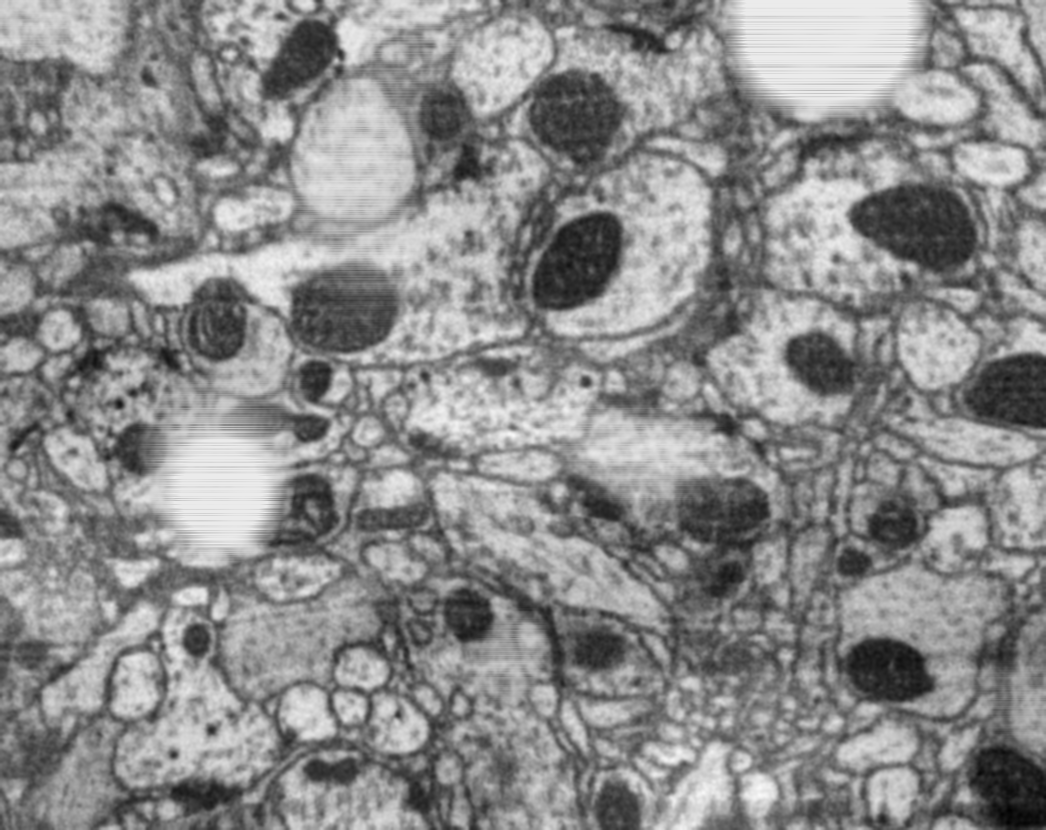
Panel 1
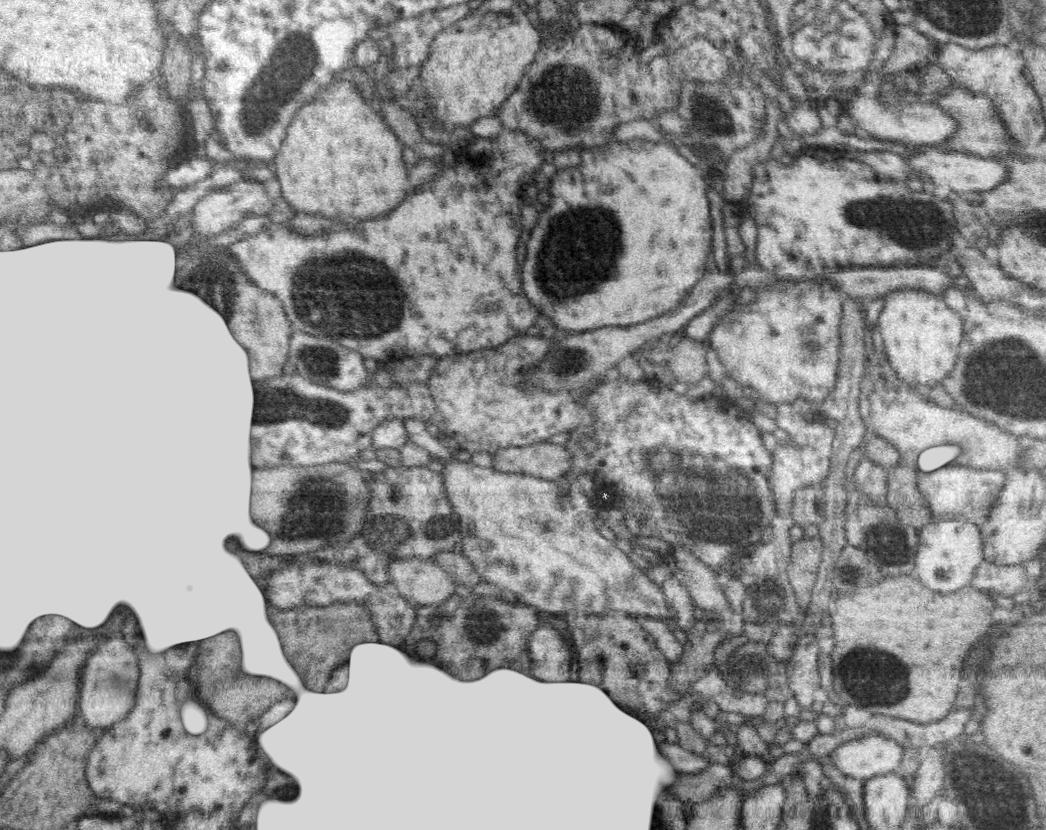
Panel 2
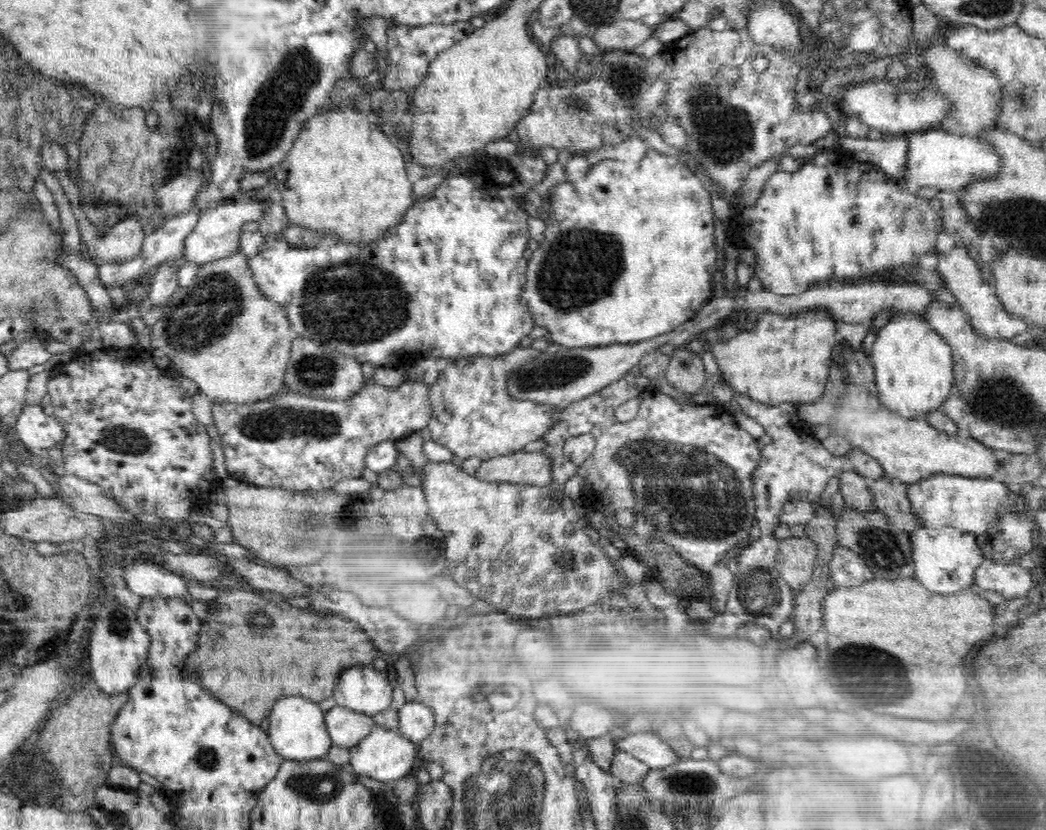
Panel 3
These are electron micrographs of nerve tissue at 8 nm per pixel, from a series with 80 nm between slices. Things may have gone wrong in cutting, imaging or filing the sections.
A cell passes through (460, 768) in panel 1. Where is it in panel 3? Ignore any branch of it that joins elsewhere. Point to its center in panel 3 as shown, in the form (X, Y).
(435, 799)

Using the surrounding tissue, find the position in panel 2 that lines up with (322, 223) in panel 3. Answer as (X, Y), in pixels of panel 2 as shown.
(317, 218)

